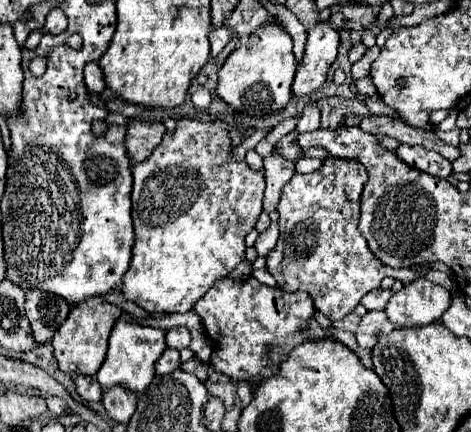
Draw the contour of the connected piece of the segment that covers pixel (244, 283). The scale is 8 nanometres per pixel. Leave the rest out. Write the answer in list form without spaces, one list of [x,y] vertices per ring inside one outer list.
[[[248,274],[240,278],[224,276],[224,280],[218,280],[194,304],[194,312],[202,320],[212,342],[212,368],[236,384],[260,384],[278,372],[278,364],[286,360],[294,346],[312,340],[306,330],[316,308],[308,292],[284,292],[278,286],[270,288]]]

